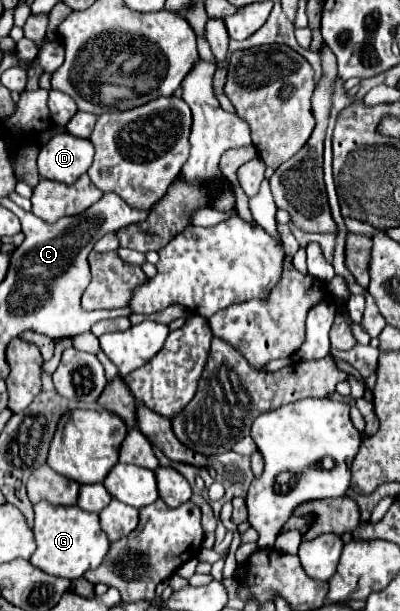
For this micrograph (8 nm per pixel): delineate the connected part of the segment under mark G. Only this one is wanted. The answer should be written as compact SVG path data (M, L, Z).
M39 501L35 505L33 533L37 541L37 551L29 561L41 571L65 579L79 579L87 569L99 567L109 549L109 539L99 525L99 515L87 513L77 505L59 507L47 501Z

